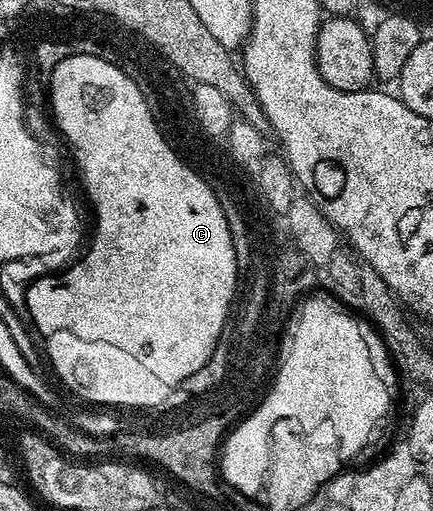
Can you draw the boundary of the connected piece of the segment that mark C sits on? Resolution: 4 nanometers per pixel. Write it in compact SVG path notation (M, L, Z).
M72 52L62 57L60 63L52 70L51 113L59 133L68 137L72 150L76 153L76 162L84 173L84 186L88 189L88 198L96 209L96 231L92 234L92 243L84 254L84 259L73 261L67 268L47 277L37 279L25 294L27 317L32 318L31 325L40 329L40 334L47 336L51 330L66 328L89 334L91 338L114 340L121 348L130 348L130 353L140 357L155 374L171 381L184 382L192 373L207 363L224 330L225 322L233 305L232 293L238 290L235 248L232 243L231 230L228 227L229 215L218 197L217 191L164 138L164 130L157 125L148 110L145 91L139 90L132 75L124 73L113 62L90 55L87 52Z

